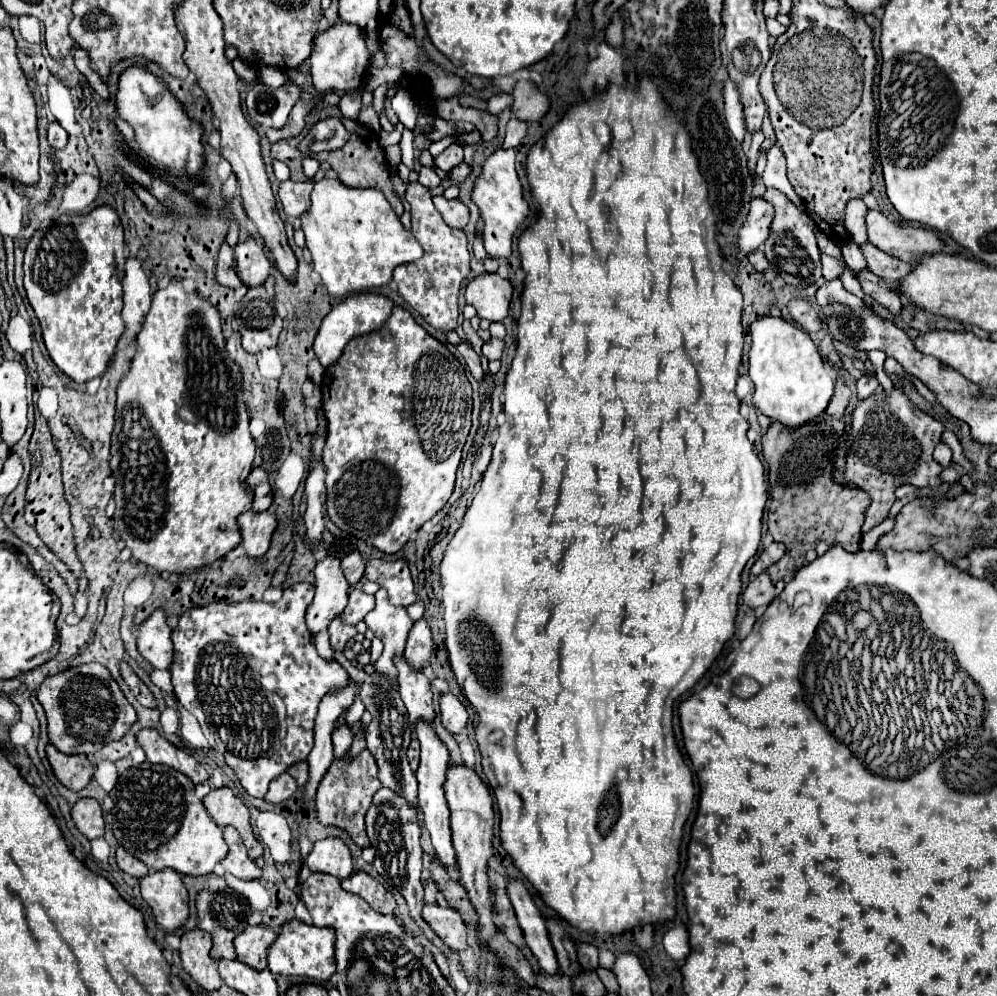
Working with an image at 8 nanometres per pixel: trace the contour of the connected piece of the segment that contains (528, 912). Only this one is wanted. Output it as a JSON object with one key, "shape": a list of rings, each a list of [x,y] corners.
{"shape":[[[509,880],[507,892],[509,892],[511,904],[515,908],[515,916],[519,920],[519,926],[523,930],[525,942],[527,942],[529,950],[533,952],[533,956],[537,958],[541,972],[545,972],[549,976],[559,974],[559,964],[557,964],[555,950],[551,946],[549,934],[545,928],[545,920],[539,916],[525,884],[521,880]]]}

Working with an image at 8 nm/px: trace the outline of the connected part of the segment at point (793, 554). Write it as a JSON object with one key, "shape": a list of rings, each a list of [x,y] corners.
{"shape":[[[837,380],[831,404],[819,418],[807,422],[799,430],[789,430],[787,426],[773,422],[763,436],[763,460],[769,468],[771,492],[767,528],[775,542],[783,542],[787,546],[785,556],[767,570],[773,582],[785,580],[797,572],[805,562],[805,552],[815,548],[819,540],[825,540],[829,546],[841,544],[849,552],[859,550],[861,526],[865,510],[871,504],[871,496],[861,488],[847,488],[835,482],[829,474],[831,460],[827,458],[827,448],[831,450],[827,444],[845,432],[843,412],[847,408],[849,396],[851,392],[843,380]]]}

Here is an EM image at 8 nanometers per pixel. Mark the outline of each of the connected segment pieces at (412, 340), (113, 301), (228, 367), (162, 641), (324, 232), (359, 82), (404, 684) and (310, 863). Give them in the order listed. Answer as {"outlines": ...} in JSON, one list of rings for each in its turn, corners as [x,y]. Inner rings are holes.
{"outlines":[[[[395,306],[393,314],[379,330],[373,330],[369,334],[357,336],[351,342],[347,342],[341,358],[335,364],[325,368],[321,390],[323,390],[323,412],[327,418],[327,438],[325,438],[325,450],[323,450],[323,466],[327,466],[327,478],[325,478],[327,514],[329,514],[331,522],[337,528],[341,528],[343,532],[365,540],[367,544],[375,546],[377,550],[381,550],[385,554],[395,554],[407,544],[409,536],[415,530],[419,530],[427,520],[431,520],[447,504],[447,500],[453,494],[455,472],[457,472],[457,466],[461,460],[461,450],[469,436],[469,428],[471,428],[473,400],[471,400],[471,384],[467,380],[467,374],[465,374],[461,362],[451,354],[451,350],[445,344],[441,344],[437,338],[429,336],[425,332],[425,328],[413,320],[409,310]]],[[[97,206],[89,214],[63,214],[49,222],[45,228],[37,230],[25,248],[25,292],[35,316],[39,318],[43,340],[55,366],[83,384],[105,372],[115,346],[125,330],[121,318],[123,308],[123,274],[125,274],[125,242],[123,226],[117,212],[111,206]]],[[[171,280],[171,284],[167,288],[159,288],[153,294],[151,310],[145,316],[143,328],[137,336],[137,354],[131,360],[131,370],[117,388],[117,414],[115,414],[115,430],[111,436],[111,470],[113,470],[113,476],[117,478],[115,492],[113,492],[115,504],[117,504],[117,510],[113,514],[113,530],[125,542],[125,546],[131,550],[133,558],[137,562],[147,564],[157,574],[183,574],[187,570],[199,570],[199,568],[209,566],[215,560],[221,560],[227,552],[231,552],[235,546],[241,544],[237,516],[243,514],[245,510],[249,510],[251,502],[253,502],[253,490],[245,482],[245,478],[249,476],[249,472],[253,468],[253,458],[255,458],[255,442],[249,434],[249,414],[245,410],[245,402],[243,402],[243,394],[241,394],[241,374],[239,374],[239,370],[235,370],[235,364],[227,356],[225,340],[221,334],[219,312],[209,302],[199,298],[199,294],[193,294],[187,298],[181,280]],[[183,406],[187,406],[195,414],[195,418],[197,418],[195,424],[183,422],[179,418],[179,410]],[[141,416],[147,418],[149,432],[127,432],[133,426],[133,422]]],[[[157,608],[139,630],[137,638],[139,654],[157,670],[169,670],[173,662],[173,642],[171,628],[163,616],[163,610]]],[[[323,178],[315,184],[311,208],[301,216],[301,224],[313,256],[313,268],[333,298],[385,286],[397,266],[423,256],[423,248],[415,236],[401,226],[399,216],[381,190],[347,188],[337,178]]],[[[337,22],[323,34],[319,34],[313,42],[313,52],[309,56],[311,64],[311,78],[317,92],[351,92],[363,86],[365,74],[371,64],[371,54],[365,46],[365,34],[359,30],[359,26]]],[[[397,658],[395,664],[399,670],[399,678],[397,678],[399,694],[407,708],[407,720],[409,720],[411,730],[415,728],[417,720],[431,724],[435,718],[435,710],[433,710],[433,700],[431,700],[433,694],[431,694],[429,678],[423,672],[411,670],[405,658]]],[[[325,838],[313,844],[311,854],[305,860],[309,872],[323,872],[331,874],[339,880],[349,878],[353,874],[353,860],[351,852],[345,842],[339,838]]]]}

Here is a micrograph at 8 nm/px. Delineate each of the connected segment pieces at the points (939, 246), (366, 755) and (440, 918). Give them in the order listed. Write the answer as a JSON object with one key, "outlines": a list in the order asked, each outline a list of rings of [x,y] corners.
{"outlines":[[[[869,210],[865,222],[867,222],[869,242],[873,246],[911,266],[915,266],[915,262],[919,262],[923,254],[943,252],[943,240],[933,230],[897,226],[877,210]]],[[[369,750],[361,752],[353,762],[333,760],[331,768],[327,770],[325,778],[321,780],[321,784],[317,788],[317,796],[315,796],[317,820],[323,826],[329,826],[333,820],[335,826],[345,830],[359,848],[367,848],[369,840],[367,840],[367,832],[365,832],[365,814],[379,788],[381,788],[381,784],[377,778],[377,764]]],[[[425,904],[423,920],[435,930],[435,934],[451,948],[451,950],[465,950],[467,948],[467,930],[459,912],[449,906]]]]}

